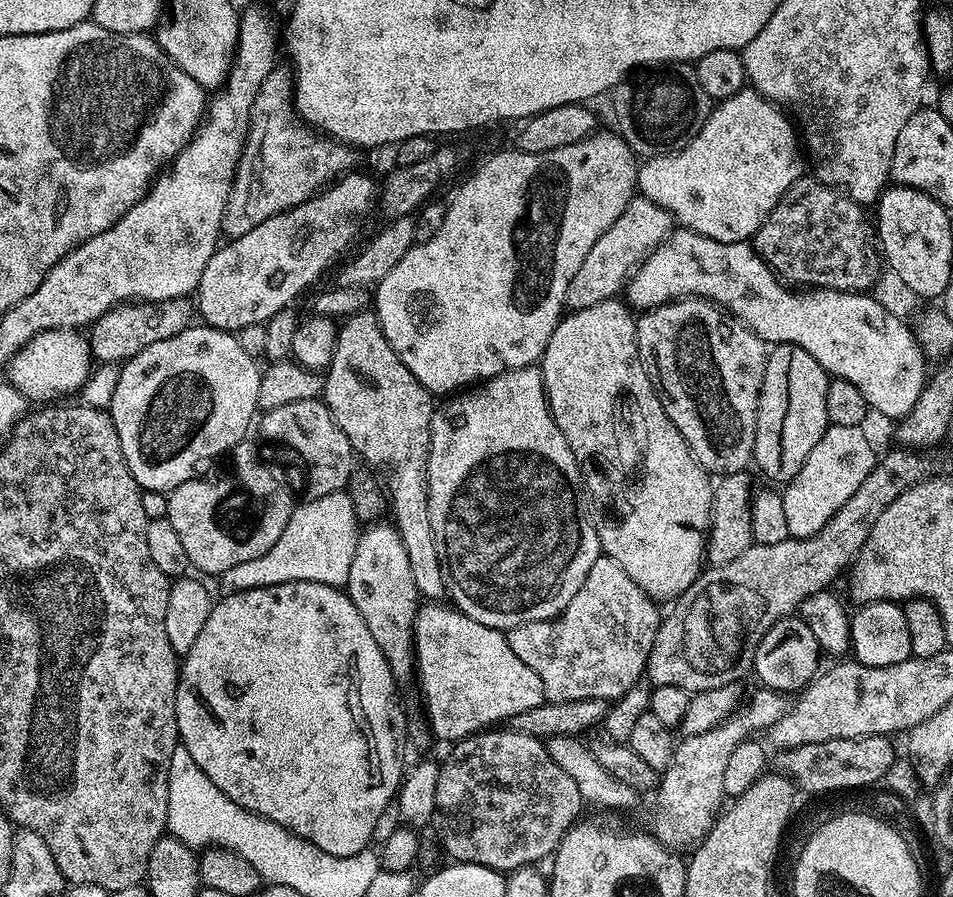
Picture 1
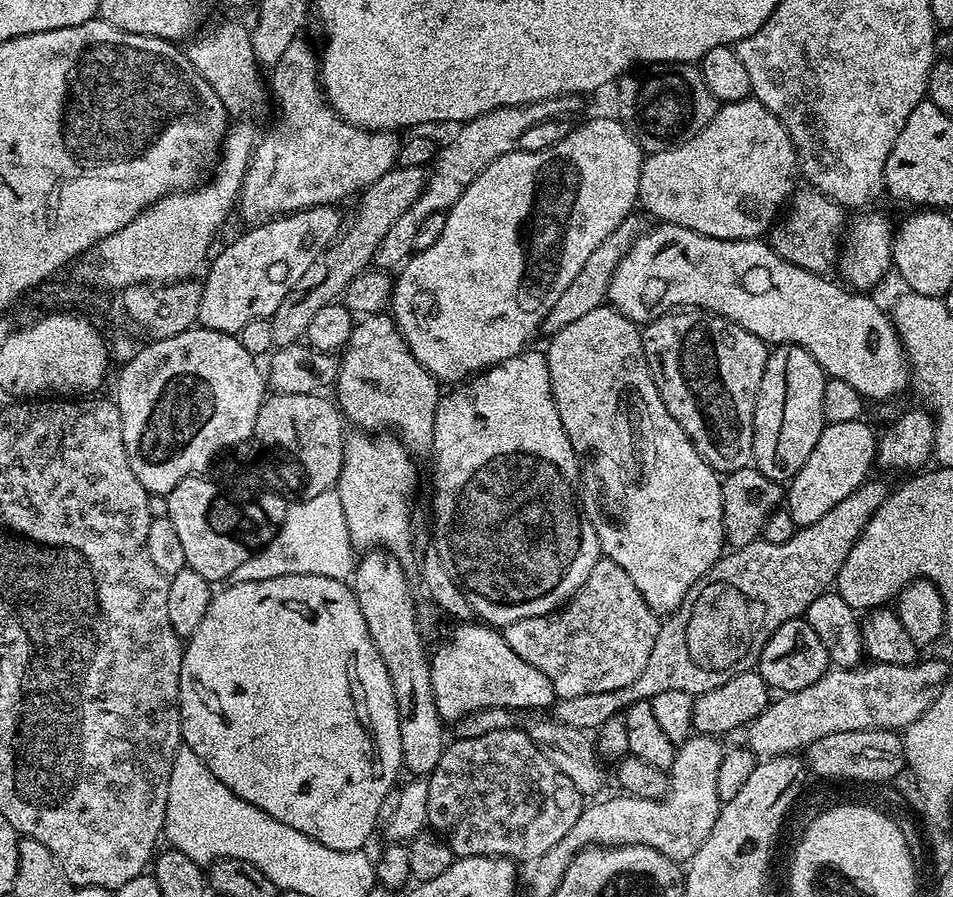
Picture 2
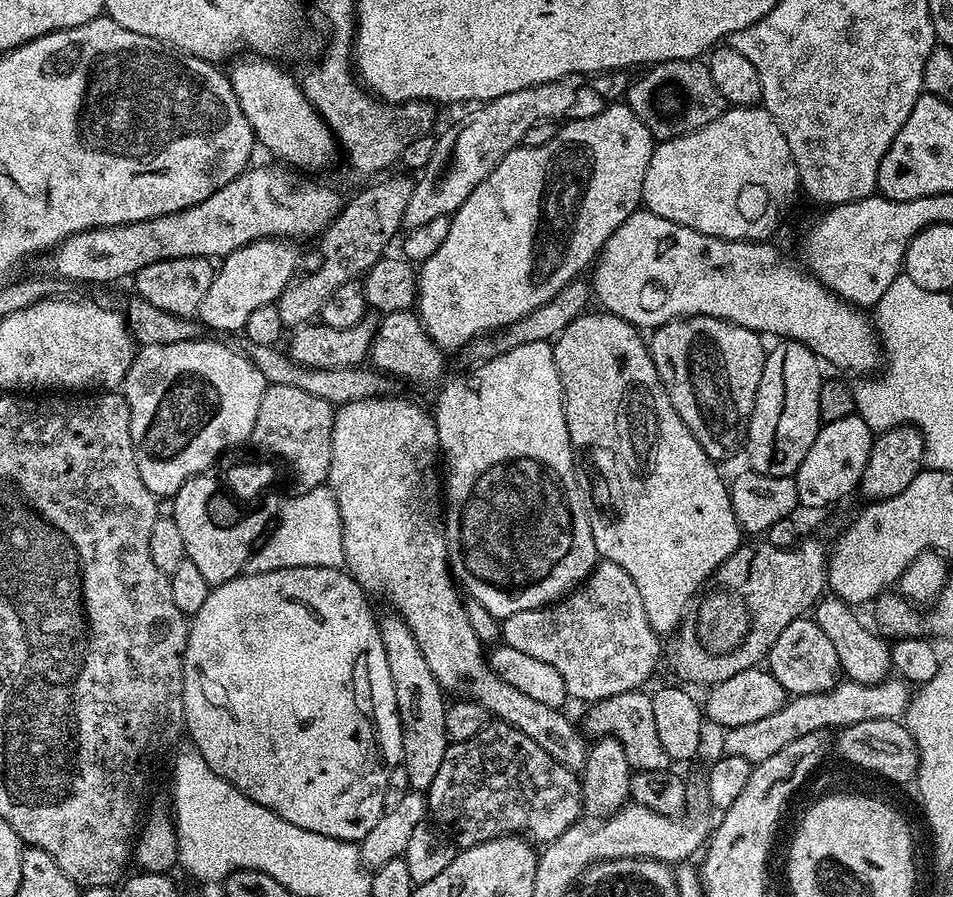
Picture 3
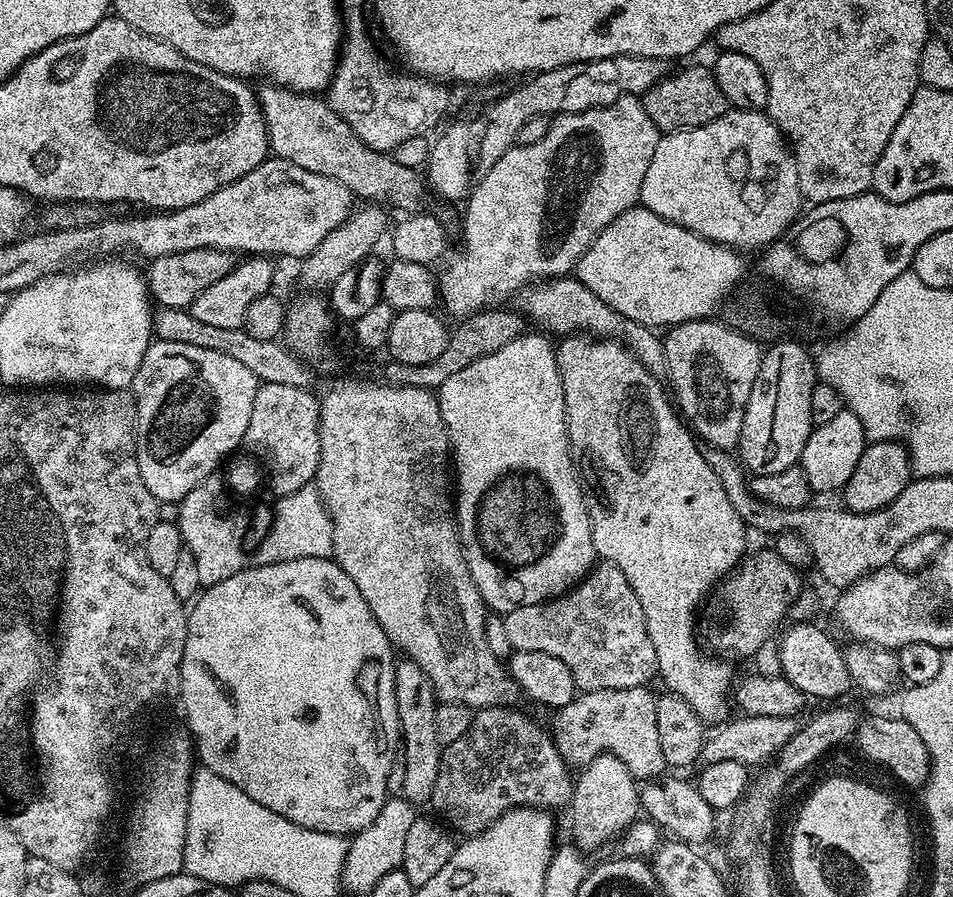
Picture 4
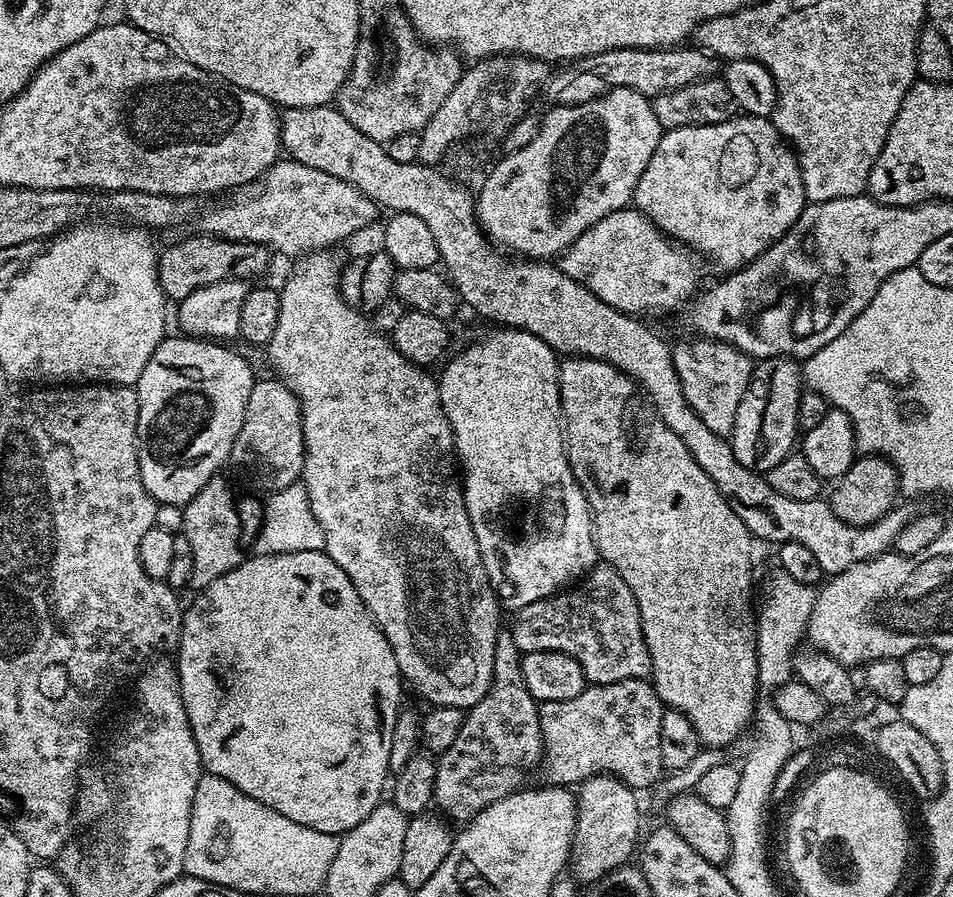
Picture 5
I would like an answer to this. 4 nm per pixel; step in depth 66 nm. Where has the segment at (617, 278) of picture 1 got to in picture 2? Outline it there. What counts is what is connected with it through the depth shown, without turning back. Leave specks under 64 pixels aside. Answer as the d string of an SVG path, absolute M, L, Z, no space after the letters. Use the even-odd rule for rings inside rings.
M636 214L627 216L618 226L618 230L614 230L614 234L610 234L610 238L605 238L594 249L594 254L590 254L590 258L586 258L586 263L582 265L582 270L578 270L574 282L570 282L570 286L566 286L566 290L562 290L558 302L554 302L554 306L550 306L542 325L545 337L550 338L554 334L558 334L558 330L570 326L570 322L590 314L590 310L601 307L608 300L608 287L612 281L614 270L618 266L618 262L622 262L622 258L642 231L638 216Z

